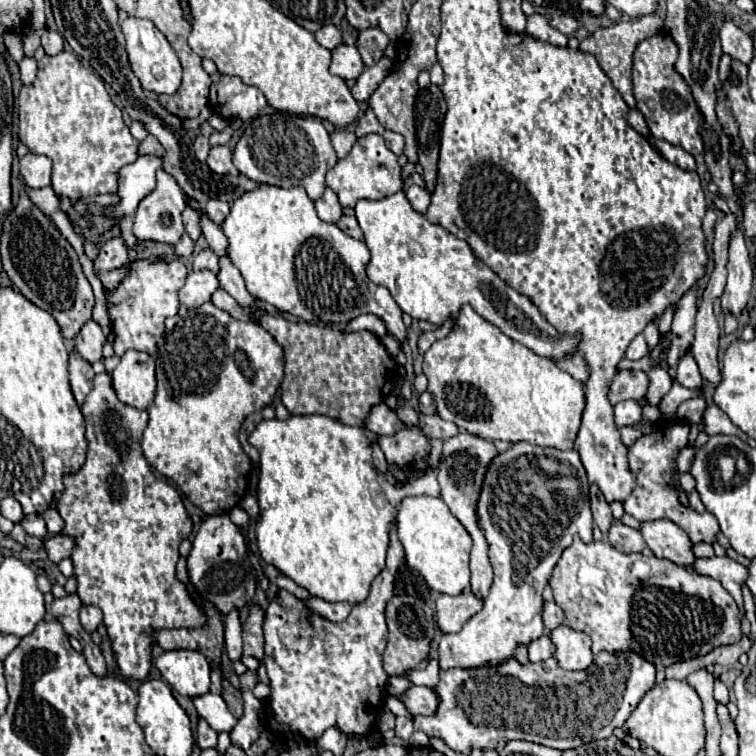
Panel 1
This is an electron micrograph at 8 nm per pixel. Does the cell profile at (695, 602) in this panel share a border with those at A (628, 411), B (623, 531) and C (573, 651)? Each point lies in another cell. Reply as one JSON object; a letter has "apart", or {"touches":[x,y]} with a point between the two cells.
{"A":"apart","B":{"touches":[619,550]},"C":{"touches":[584,632]}}

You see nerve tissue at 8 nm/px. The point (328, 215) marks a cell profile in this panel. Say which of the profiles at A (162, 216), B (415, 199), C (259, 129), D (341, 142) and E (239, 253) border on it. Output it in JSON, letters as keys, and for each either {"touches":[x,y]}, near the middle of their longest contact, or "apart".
{"A":"apart","B":"apart","C":{"touches":[322,194]},"D":"apart","E":{"touches":[319,216]}}

